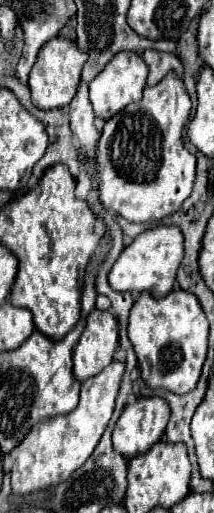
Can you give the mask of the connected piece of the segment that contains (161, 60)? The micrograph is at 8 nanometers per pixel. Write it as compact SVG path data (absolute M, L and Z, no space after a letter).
M147 50L143 52L143 60L149 66L149 78L147 78L147 86L153 86L157 82L161 82L167 74L175 74L177 78L183 76L183 66L179 62L179 58L175 54L167 54L167 52L155 52L155 50Z

